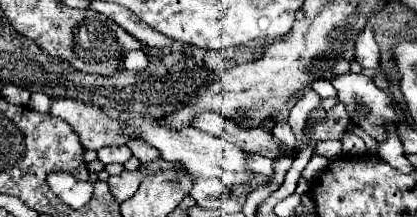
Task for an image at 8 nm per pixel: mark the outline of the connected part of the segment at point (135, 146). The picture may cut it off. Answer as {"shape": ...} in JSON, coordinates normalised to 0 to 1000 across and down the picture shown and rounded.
{"shape":[[[329,641],[329,650],[309,650],[305,677],[319,696],[319,714],[338,742],[338,760],[353,760],[353,751],[367,751],[376,733],[386,733],[386,705],[376,705],[376,687],[367,687],[362,668],[353,668],[348,650]]]}

